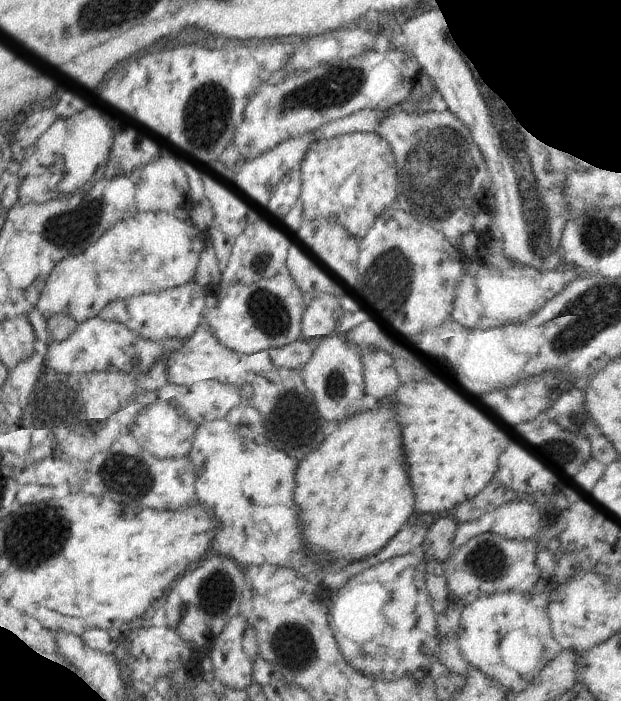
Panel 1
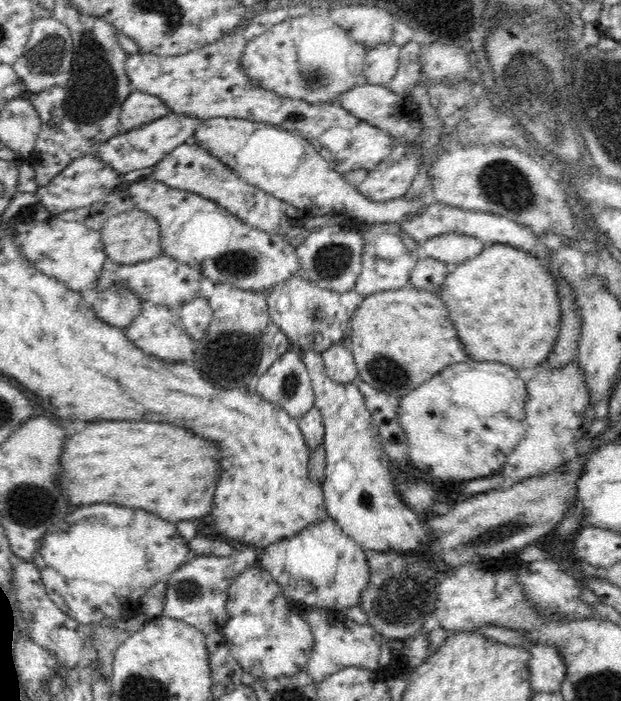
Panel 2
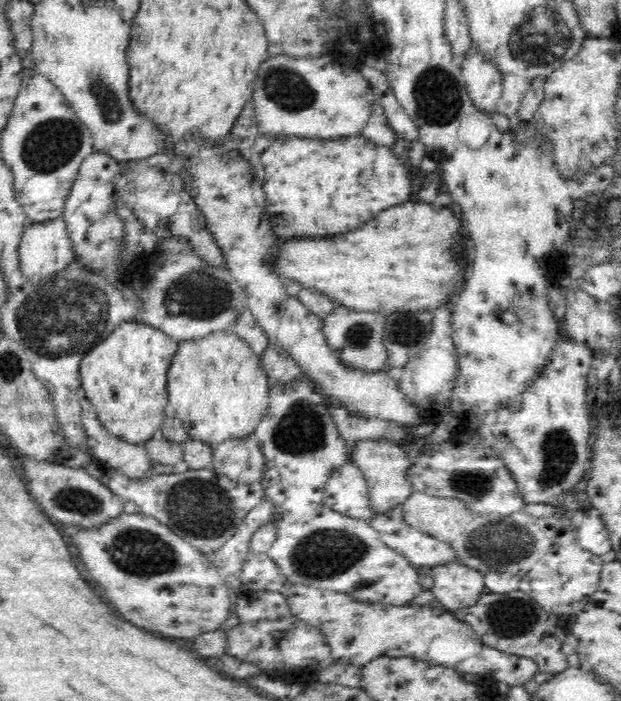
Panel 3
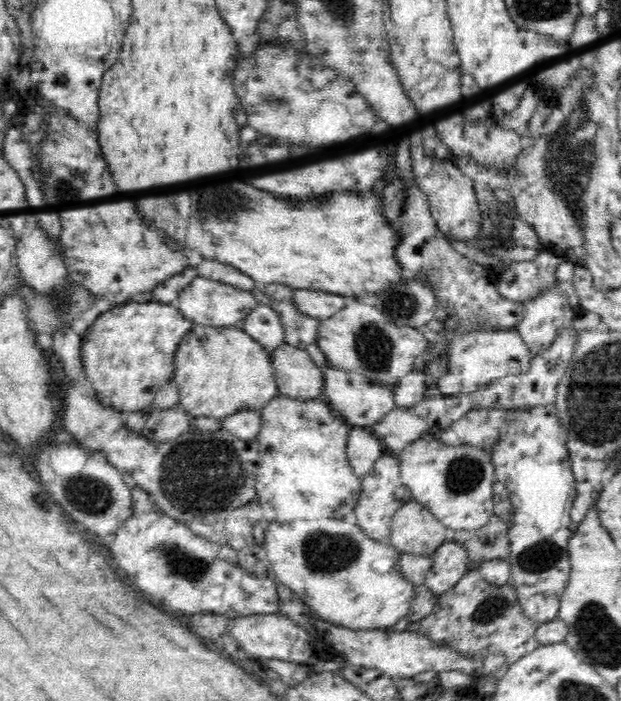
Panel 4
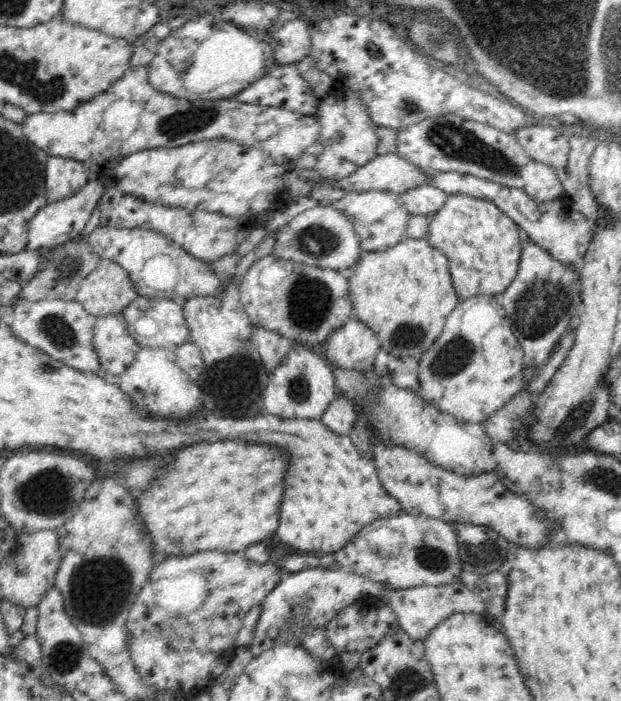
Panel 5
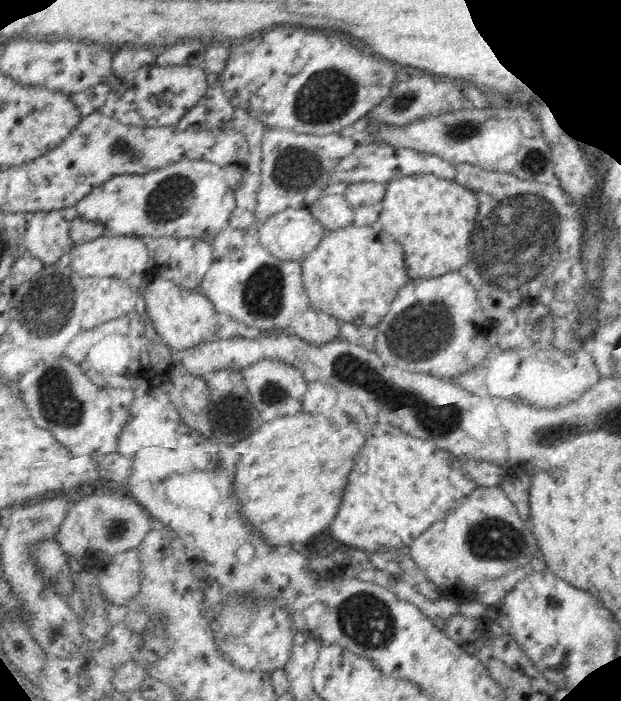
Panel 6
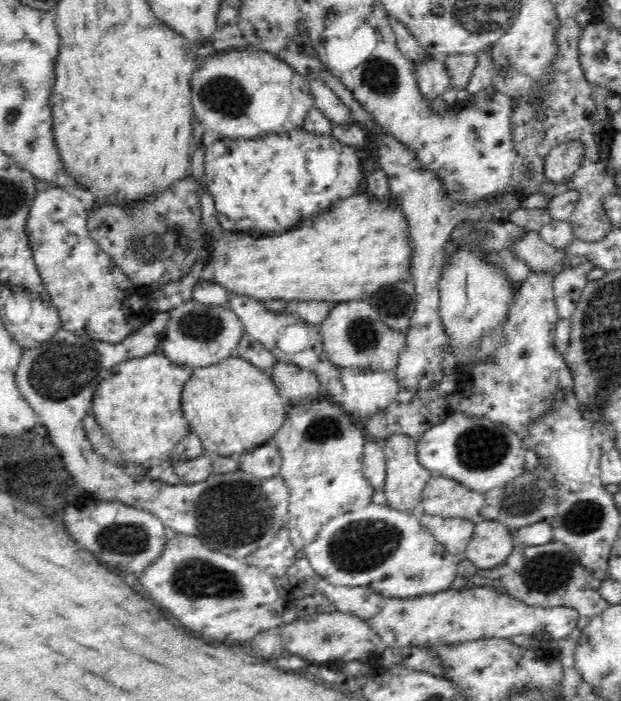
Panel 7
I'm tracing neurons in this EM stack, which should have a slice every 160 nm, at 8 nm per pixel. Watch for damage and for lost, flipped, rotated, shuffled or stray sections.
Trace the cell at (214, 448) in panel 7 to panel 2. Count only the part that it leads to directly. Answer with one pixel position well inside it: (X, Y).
(398, 335)

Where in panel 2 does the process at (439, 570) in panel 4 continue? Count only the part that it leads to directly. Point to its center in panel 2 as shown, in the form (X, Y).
(137, 110)

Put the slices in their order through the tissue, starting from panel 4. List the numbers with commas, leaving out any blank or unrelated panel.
4, 7, 3, 6, 1, 5, 2

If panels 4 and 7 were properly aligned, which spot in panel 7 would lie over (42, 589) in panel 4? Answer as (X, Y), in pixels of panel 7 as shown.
(99, 633)

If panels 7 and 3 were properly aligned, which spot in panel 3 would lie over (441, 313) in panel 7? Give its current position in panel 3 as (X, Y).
(454, 341)

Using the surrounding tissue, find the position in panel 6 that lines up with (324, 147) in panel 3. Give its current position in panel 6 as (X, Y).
(433, 516)

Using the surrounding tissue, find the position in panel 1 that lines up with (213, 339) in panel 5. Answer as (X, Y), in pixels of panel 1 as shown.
(253, 387)

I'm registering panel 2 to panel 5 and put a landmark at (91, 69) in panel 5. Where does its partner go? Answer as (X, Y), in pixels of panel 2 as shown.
(203, 27)

